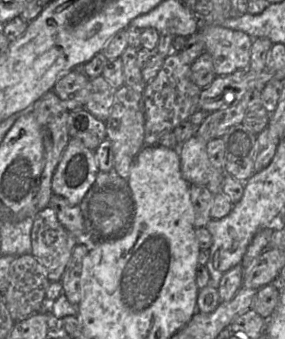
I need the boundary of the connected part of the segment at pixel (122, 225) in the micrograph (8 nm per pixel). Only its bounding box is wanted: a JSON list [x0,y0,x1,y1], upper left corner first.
[79,171,134,242]

